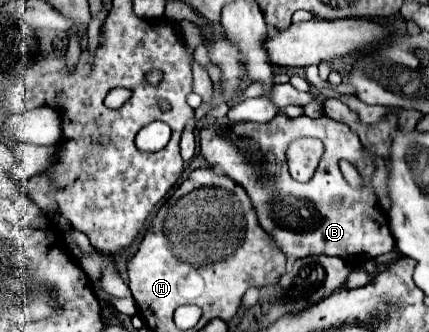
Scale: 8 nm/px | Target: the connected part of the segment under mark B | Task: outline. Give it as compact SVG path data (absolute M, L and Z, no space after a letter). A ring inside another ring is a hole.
M278 115L274 117L270 123L254 123L254 133L252 133L252 123L244 121L244 123L236 123L236 127L232 125L220 125L212 123L212 125L204 125L198 133L200 137L200 153L206 159L208 165L222 169L222 173L226 177L230 177L232 181L236 181L240 187L244 187L244 191L248 193L260 227L264 227L264 231L270 235L270 239L276 243L276 247L290 257L308 257L308 255L336 255L340 259L354 259L354 267L358 267L360 263L380 257L384 253L390 253L394 249L394 239L392 233L388 229L388 219L382 213L382 209L378 207L378 201L374 197L374 191L370 187L370 159L364 155L362 143L358 139L358 135L344 123L334 121L326 115L318 117L318 119L310 119L306 115L290 119L286 115ZM298 137L318 137L324 143L324 155L320 159L320 165L316 169L316 173L312 175L312 179L308 183L298 183L290 177L288 167L286 167L286 147L292 139ZM346 159L352 165L356 165L358 171L362 171L362 179L366 179L366 183L356 189L352 185L348 185L348 181L344 179L344 175L340 173L338 161Z

